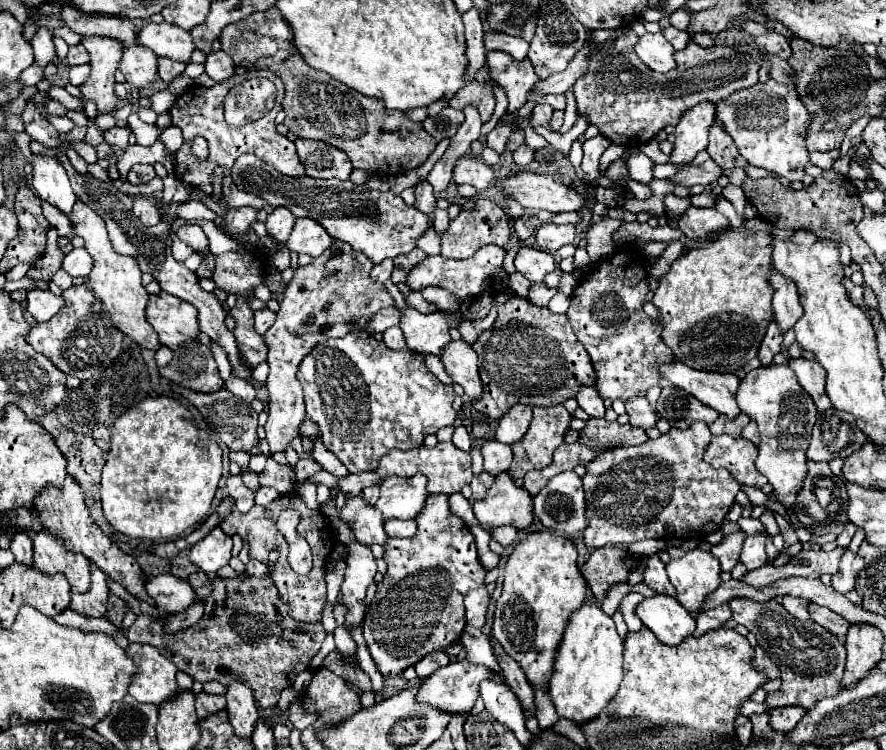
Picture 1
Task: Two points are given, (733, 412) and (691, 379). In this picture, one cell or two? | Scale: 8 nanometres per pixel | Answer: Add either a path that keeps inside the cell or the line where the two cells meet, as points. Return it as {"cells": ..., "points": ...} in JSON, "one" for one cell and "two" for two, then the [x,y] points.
{"cells":"one","points":[[712,395]]}

